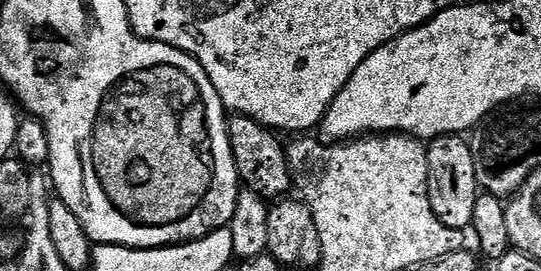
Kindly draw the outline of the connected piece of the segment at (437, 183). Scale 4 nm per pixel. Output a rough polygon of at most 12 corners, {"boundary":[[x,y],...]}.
{"boundary":[[455,134],[427,146],[429,199],[468,231],[479,193],[475,156]]}

